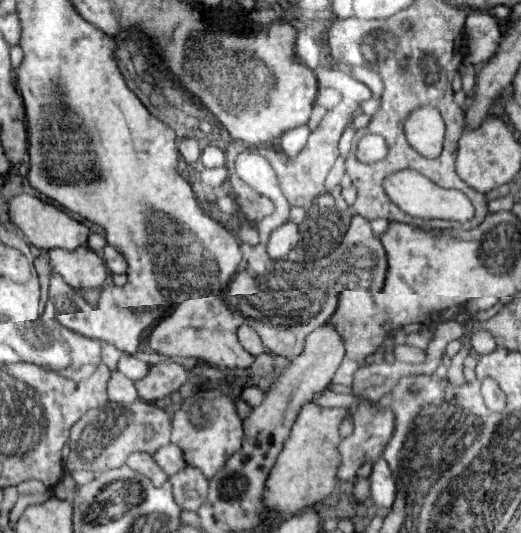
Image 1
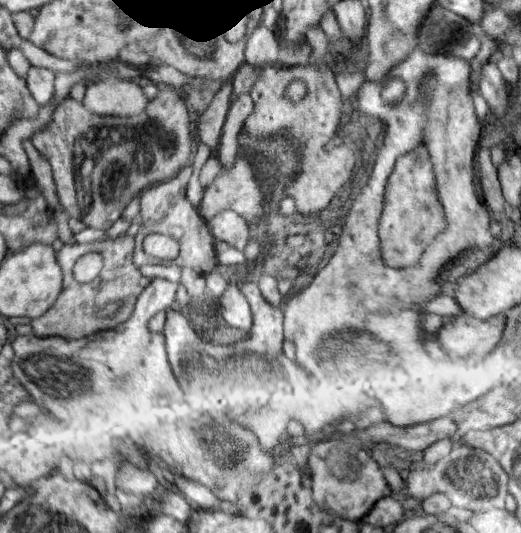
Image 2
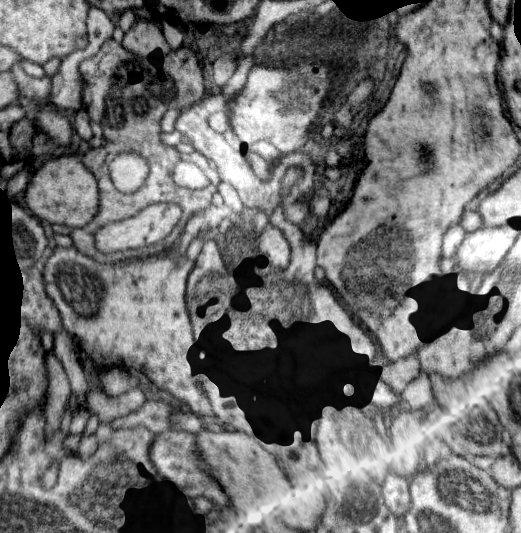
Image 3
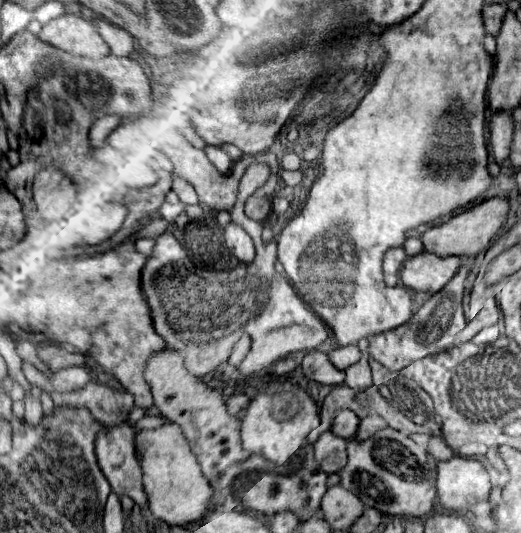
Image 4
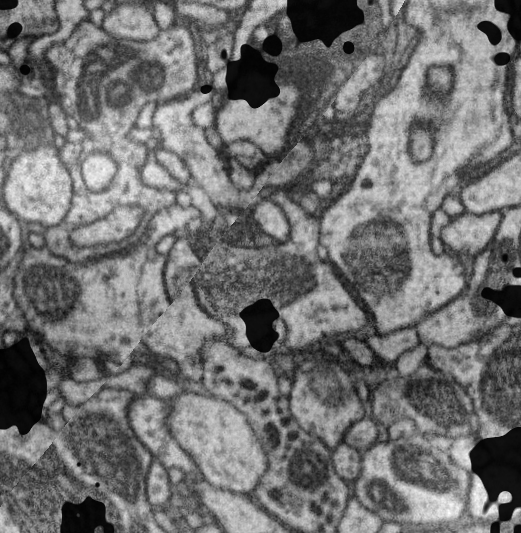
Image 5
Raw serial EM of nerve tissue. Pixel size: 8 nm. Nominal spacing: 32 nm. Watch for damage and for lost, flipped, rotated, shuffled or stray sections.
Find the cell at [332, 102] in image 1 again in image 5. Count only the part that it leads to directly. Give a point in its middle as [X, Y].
[204, 117]

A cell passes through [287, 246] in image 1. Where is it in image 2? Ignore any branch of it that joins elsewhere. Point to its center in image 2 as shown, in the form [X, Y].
[234, 308]

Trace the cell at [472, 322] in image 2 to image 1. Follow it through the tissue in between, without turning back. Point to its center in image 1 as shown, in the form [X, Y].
[81, 269]

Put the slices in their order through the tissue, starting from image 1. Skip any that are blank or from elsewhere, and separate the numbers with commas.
1, 4, 3, 5, 2

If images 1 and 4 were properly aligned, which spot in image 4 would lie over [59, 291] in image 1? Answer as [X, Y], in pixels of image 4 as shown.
[450, 298]

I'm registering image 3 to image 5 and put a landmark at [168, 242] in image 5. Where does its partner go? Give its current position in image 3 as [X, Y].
[198, 245]

